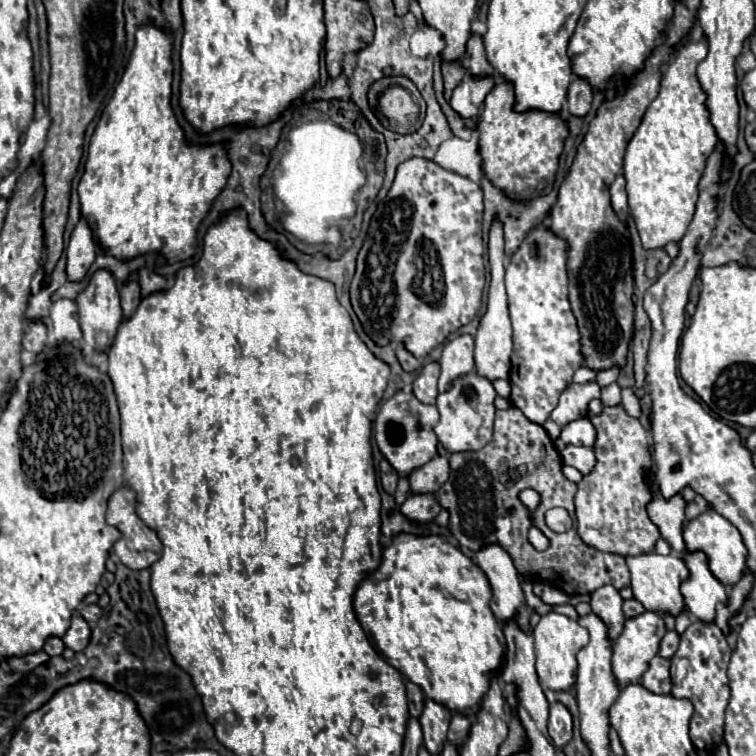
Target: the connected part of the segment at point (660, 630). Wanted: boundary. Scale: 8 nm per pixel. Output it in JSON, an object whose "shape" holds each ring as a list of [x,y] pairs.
{"shape":[[[645,611],[637,617],[631,617],[625,621],[623,633],[613,643],[613,675],[619,683],[619,687],[625,687],[629,683],[639,683],[643,671],[647,669],[649,661],[659,651],[659,641],[665,635],[665,617],[659,611]]]}

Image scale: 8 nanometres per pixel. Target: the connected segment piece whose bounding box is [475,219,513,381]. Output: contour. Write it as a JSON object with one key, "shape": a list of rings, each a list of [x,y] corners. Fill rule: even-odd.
{"shape":[[[499,219],[493,221],[489,231],[489,269],[491,283],[487,293],[487,311],[479,321],[479,329],[475,335],[475,371],[487,379],[509,379],[509,357],[511,357],[511,321],[507,311],[507,293],[505,293],[505,239],[503,239],[503,223]]]}

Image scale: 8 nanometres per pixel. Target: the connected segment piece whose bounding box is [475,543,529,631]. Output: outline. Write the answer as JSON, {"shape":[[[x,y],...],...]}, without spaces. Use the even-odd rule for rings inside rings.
{"shape":[[[497,543],[481,547],[475,553],[477,565],[485,571],[489,577],[489,583],[493,587],[493,599],[491,609],[499,621],[507,621],[513,615],[517,615],[517,623],[523,631],[529,631],[529,619],[527,619],[527,605],[525,597],[519,585],[517,569],[513,565],[511,555]]]}

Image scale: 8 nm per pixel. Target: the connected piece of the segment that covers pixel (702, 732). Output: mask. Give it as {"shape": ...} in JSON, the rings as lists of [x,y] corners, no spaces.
{"shape":[[[693,615],[691,617],[691,625],[687,627],[687,631],[681,635],[681,645],[675,651],[671,663],[673,663],[673,677],[677,675],[677,665],[681,661],[687,663],[685,675],[673,683],[671,695],[673,697],[685,697],[693,703],[695,713],[691,717],[691,741],[695,745],[695,749],[703,749],[703,751],[715,751],[719,747],[719,743],[723,741],[723,715],[727,709],[727,699],[731,697],[731,689],[729,689],[729,679],[727,679],[727,663],[731,657],[731,649],[725,641],[725,635],[721,633],[721,629],[717,625],[705,625],[701,621],[697,621]]]}

